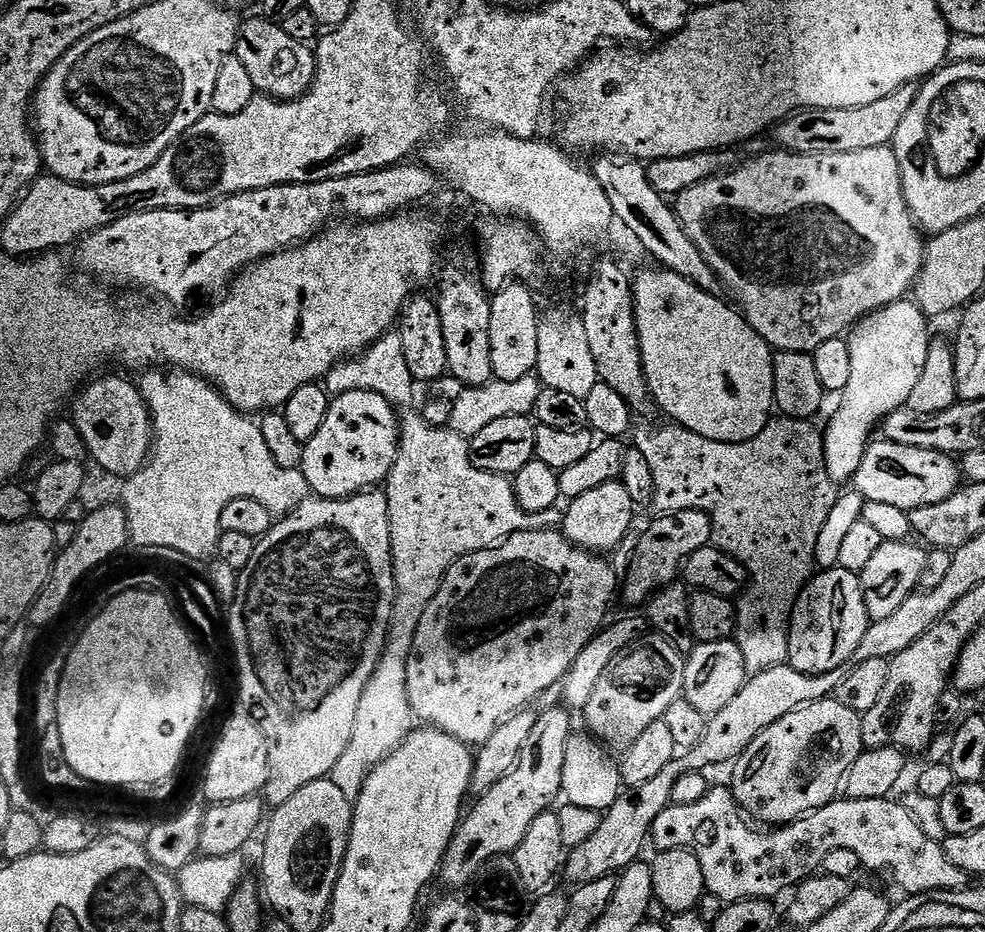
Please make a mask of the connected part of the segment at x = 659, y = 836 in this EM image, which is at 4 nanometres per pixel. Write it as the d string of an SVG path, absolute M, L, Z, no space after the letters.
M713 787L701 800L694 802L694 806L669 806L666 810L662 810L662 814L658 814L658 818L652 827L650 844L651 847L656 847L655 851L657 853L669 852L675 848L681 848L687 852L692 852L694 858L698 860L698 866L702 868L702 878L704 879L704 887L707 895L718 898L726 906L729 904L737 904L744 900L775 901L775 896L782 895L787 888L792 890L803 884L804 881L811 880L813 876L817 875L817 873L823 869L826 858L830 858L830 854L834 854L838 850L850 850L854 854L858 854L861 865L863 865L865 869L869 868L872 872L885 872L885 874L888 875L902 891L909 892L912 896L920 896L923 892L940 892L943 888L954 887L955 884L962 879L960 869L955 868L955 866L948 861L941 845L928 840L926 834L924 834L916 824L916 817L904 807L903 803L896 802L895 804L894 801L895 799L892 798L885 798L883 800L850 800L847 798L837 798L833 800L832 803L827 804L826 807L819 808L816 812L811 812L808 816L805 816L804 819L796 820L792 824L777 827L775 830L757 830L747 819L742 818L740 807L736 805L736 800L732 797L732 793L727 787Z

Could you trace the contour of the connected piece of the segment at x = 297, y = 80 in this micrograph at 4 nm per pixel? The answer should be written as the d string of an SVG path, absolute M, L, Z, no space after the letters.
M263 18L245 19L241 23L234 56L242 62L242 66L246 66L257 93L274 100L299 100L306 95L316 77L315 51L309 45L290 38L281 25Z

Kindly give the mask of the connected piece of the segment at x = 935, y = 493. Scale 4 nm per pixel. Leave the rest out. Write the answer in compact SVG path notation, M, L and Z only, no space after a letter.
M880 438L868 445L862 464L858 467L854 479L854 491L869 504L881 503L882 506L896 506L903 512L918 510L918 506L934 506L934 502L946 502L961 487L962 477L957 461L941 452L918 450L912 446L891 444Z

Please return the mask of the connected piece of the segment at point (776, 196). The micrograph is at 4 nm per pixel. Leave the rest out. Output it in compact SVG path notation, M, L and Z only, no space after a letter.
M891 147L858 150L858 154L830 154L815 158L797 156L783 150L777 153L777 156L768 156L765 160L753 159L735 170L714 175L711 179L694 185L693 188L675 197L674 211L680 220L680 227L715 272L722 288L724 284L725 290L736 299L735 307L739 309L750 327L773 349L811 354L824 342L841 339L849 329L872 312L905 299L913 291L913 285L923 268L926 240L912 217L912 211L904 197L898 162Z

